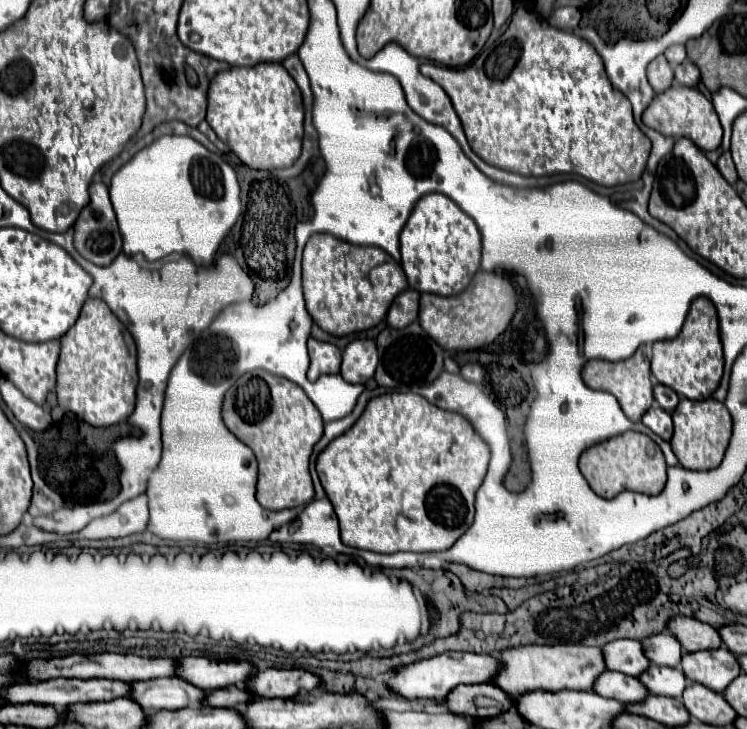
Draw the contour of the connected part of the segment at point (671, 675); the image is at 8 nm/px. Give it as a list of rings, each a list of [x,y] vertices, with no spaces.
[[[652,666],[648,674],[640,676],[640,680],[648,682],[648,690],[652,690],[652,694],[670,696],[678,700],[682,698],[682,692],[690,684],[680,668],[670,668],[670,666]]]

